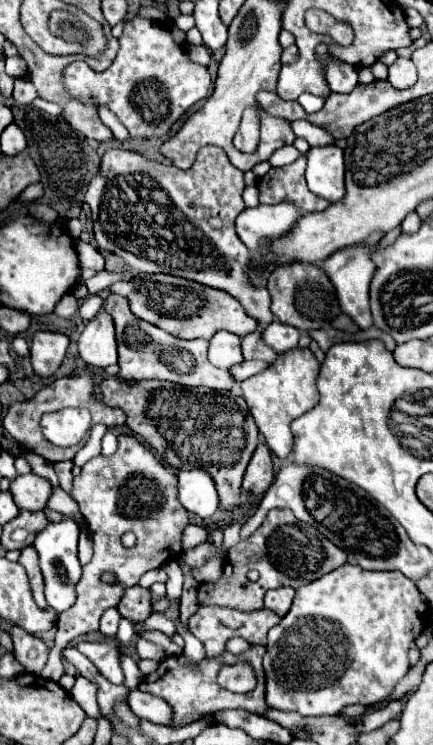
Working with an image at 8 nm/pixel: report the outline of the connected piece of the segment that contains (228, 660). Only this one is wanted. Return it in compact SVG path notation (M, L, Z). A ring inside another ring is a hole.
M253 646L251 650L247 650L241 656L233 656L233 654L225 652L217 660L201 660L199 664L191 664L183 656L169 656L165 660L161 660L159 668L153 674L142 679L138 688L143 692L149 692L153 696L163 698L171 706L171 710L173 710L171 724L175 728L187 726L187 724L191 724L191 722L207 716L207 714L215 714L215 712L227 710L227 708L243 708L243 710L249 710L255 714L263 714L267 710L267 706L265 706L265 682L263 682L263 668L261 668L263 654L265 654L265 646ZM221 662L225 662L225 664L237 664L237 662L251 664L251 668L257 676L257 688L253 688L247 694L235 694L231 690L219 688L217 670L219 670Z

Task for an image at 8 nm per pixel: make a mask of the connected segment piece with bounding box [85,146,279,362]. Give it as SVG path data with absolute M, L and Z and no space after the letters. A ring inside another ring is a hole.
M203 146L197 154L195 164L189 170L175 168L173 164L163 164L151 160L139 152L111 148L101 158L99 174L91 180L85 202L91 206L93 214L93 232L99 244L99 250L109 250L121 256L131 270L125 274L95 274L85 282L91 294L97 294L111 286L111 282L121 278L131 278L139 272L165 272L171 276L181 276L187 280L195 280L199 284L227 290L233 294L249 316L259 320L259 328L243 338L243 360L263 360L273 362L279 354L261 342L261 330L273 320L271 314L271 296L267 288L257 288L249 280L249 250L239 240L235 232L235 218L245 208L241 198L245 190L243 172L239 172L227 158L227 154L217 146Z

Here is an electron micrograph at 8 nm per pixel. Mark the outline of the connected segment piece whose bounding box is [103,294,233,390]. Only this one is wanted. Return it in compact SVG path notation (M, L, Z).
M109 294L105 298L103 310L115 322L115 336L119 346L119 378L127 382L169 380L181 386L205 386L213 390L231 390L233 378L229 370L215 368L207 360L207 346L209 346L207 340L181 340L145 320L139 320L129 310L127 300L117 294Z

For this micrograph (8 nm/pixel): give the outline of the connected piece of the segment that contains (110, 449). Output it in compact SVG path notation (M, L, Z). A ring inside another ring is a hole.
M107 432L103 436L103 450L101 450L101 456L111 456L115 454L117 450L117 436L113 432Z

